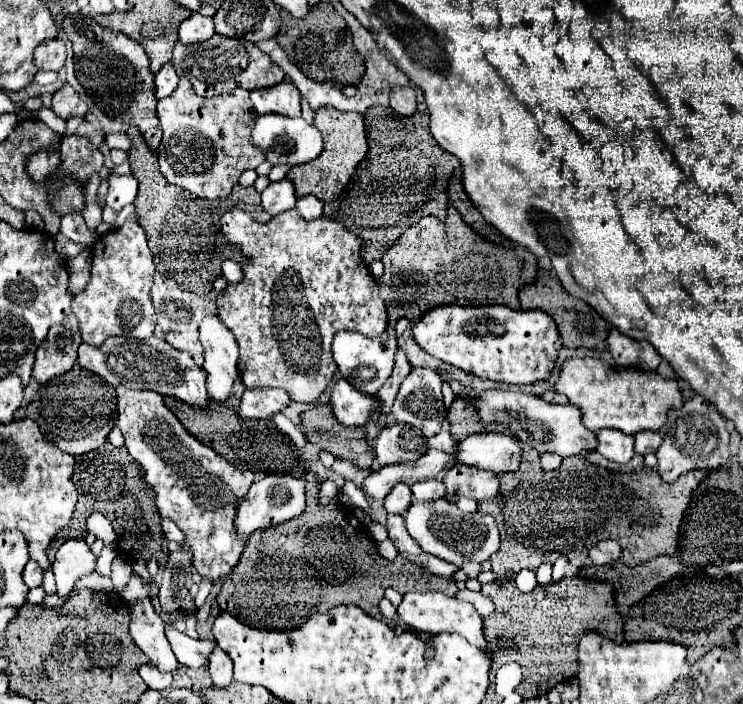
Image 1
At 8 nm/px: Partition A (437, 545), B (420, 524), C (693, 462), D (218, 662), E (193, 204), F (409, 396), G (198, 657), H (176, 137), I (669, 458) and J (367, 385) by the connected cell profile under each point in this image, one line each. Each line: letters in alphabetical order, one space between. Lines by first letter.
A B
C I
D
E
F
G
H
J

